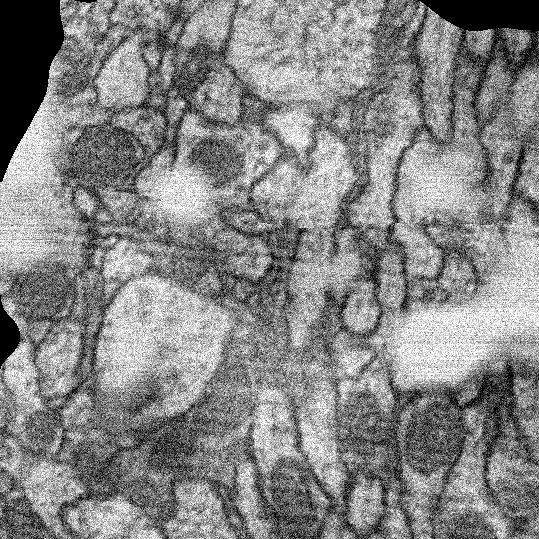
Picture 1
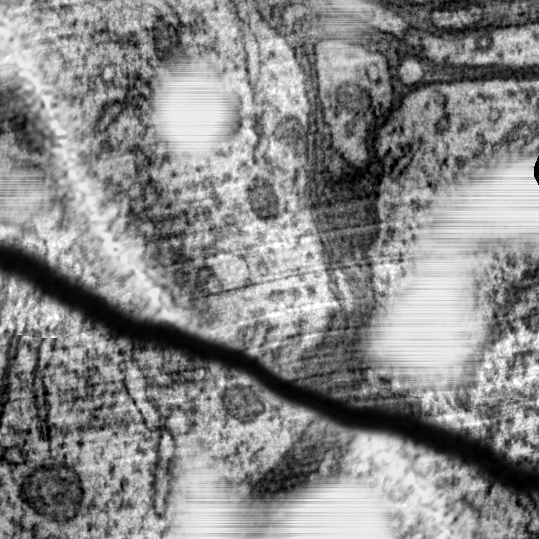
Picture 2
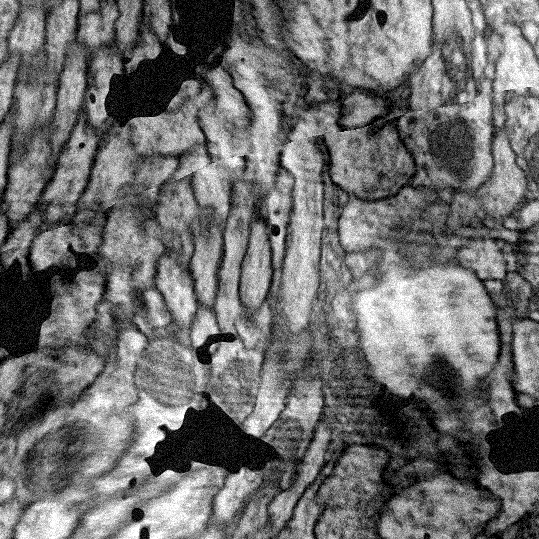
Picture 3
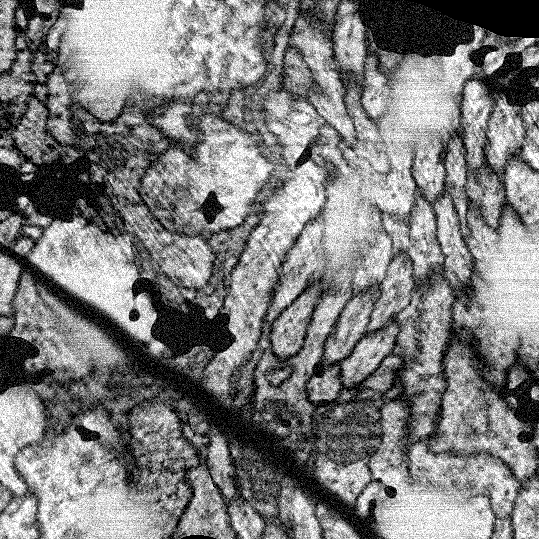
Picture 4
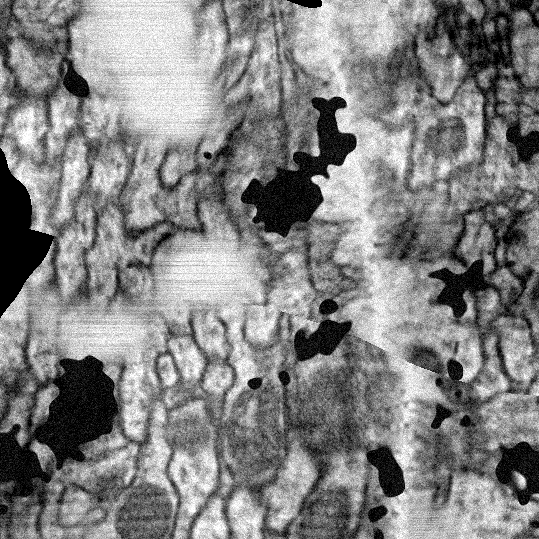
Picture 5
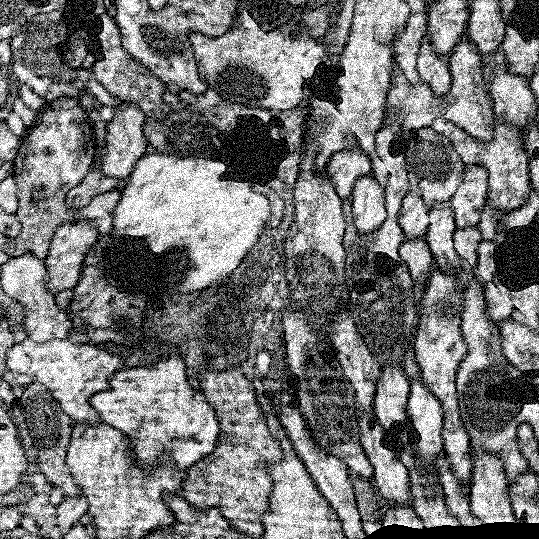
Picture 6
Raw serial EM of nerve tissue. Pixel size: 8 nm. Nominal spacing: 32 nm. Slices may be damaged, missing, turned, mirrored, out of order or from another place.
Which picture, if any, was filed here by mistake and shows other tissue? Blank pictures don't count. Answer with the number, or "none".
2

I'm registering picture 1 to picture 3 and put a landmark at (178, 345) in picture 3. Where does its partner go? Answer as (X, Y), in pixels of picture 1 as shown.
(432, 398)

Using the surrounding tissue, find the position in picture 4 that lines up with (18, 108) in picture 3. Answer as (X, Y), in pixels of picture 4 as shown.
(496, 191)

